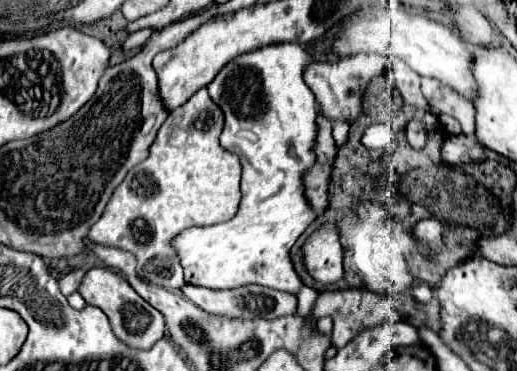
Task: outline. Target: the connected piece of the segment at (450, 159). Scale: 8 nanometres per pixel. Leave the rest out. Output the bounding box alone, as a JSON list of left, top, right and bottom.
[441,135,489,163]

